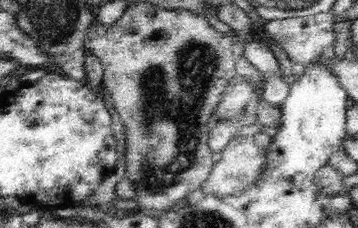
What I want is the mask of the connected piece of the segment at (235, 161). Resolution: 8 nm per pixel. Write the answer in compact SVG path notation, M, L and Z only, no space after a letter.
M253 137L231 140L221 152L221 159L215 162L209 178L202 184L204 195L224 196L238 194L259 179L266 163L267 149L257 147Z

